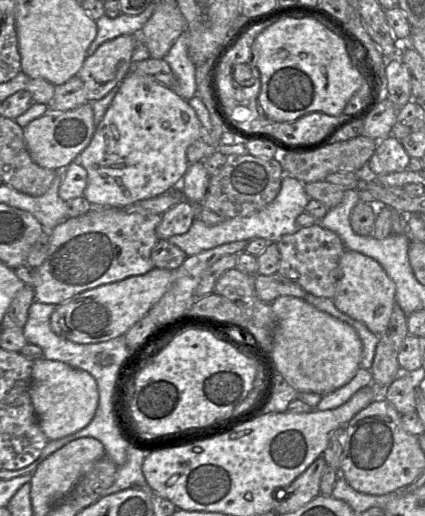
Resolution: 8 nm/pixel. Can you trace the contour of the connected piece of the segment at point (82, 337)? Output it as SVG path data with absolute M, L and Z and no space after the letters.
M154 267L144 275L83 291L56 306L50 318L51 329L58 336L77 344L106 342L124 336L167 292L172 274L173 271Z

